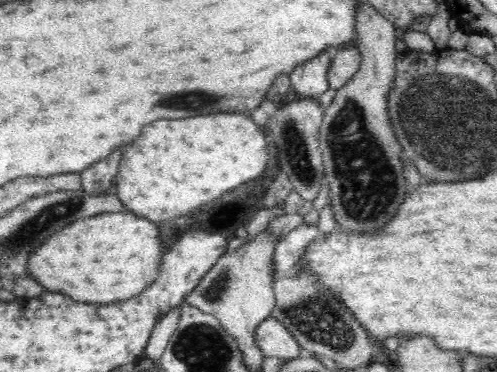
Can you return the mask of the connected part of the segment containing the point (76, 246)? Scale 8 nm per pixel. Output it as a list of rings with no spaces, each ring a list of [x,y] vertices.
[[[127,210],[106,212],[76,220],[70,226],[63,227],[44,246],[40,246],[36,254],[30,256],[27,267],[30,266],[30,276],[40,282],[48,292],[60,292],[64,296],[88,304],[114,304],[118,300],[128,300],[142,294],[158,278],[164,250],[166,248],[160,240],[160,230],[154,222],[140,218],[136,213]]]

